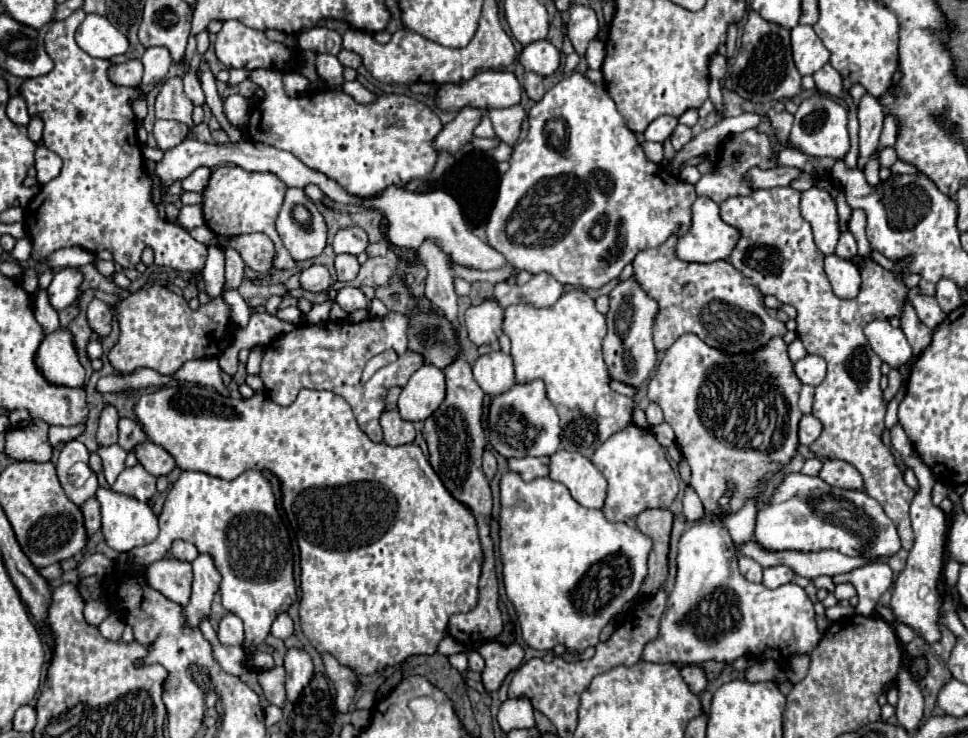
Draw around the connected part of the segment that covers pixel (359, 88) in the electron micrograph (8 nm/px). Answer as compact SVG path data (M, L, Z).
M354 80L354 82L344 82L344 84L342 84L342 92L344 92L344 94L350 94L358 104L370 104L372 100L376 100L376 94L370 92L368 88L364 88L358 80Z

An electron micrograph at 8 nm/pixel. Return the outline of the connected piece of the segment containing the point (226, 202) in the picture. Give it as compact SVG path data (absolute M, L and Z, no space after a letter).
M240 166L216 168L210 176L210 182L204 190L204 200L202 200L206 226L214 234L222 234L222 236L264 232L266 236L272 238L272 242L276 246L274 268L280 268L280 270L294 268L296 262L292 260L290 252L280 242L280 236L274 228L274 220L276 220L278 210L282 206L284 194L286 194L286 184L278 176L272 176L272 172L246 172Z

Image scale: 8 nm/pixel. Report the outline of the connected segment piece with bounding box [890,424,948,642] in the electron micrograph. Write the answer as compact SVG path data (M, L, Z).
M900 424L894 426L890 430L890 434L892 434L892 446L902 454L906 466L914 468L914 474L916 474L918 484L920 484L920 490L918 490L918 494L912 500L912 506L910 506L910 518L912 518L912 528L914 528L914 546L908 554L906 568L902 570L902 574L896 580L894 594L892 594L892 612L894 612L898 622L912 626L926 642L936 642L936 640L940 640L938 582L942 578L942 568L944 568L944 558L946 558L948 516L940 506L932 504L932 470L918 456L912 456L912 442L908 440L902 426Z

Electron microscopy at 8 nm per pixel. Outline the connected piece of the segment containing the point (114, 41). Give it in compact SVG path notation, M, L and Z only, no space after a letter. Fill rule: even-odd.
M88 14L76 30L78 46L96 58L114 58L128 50L128 38L106 16Z

